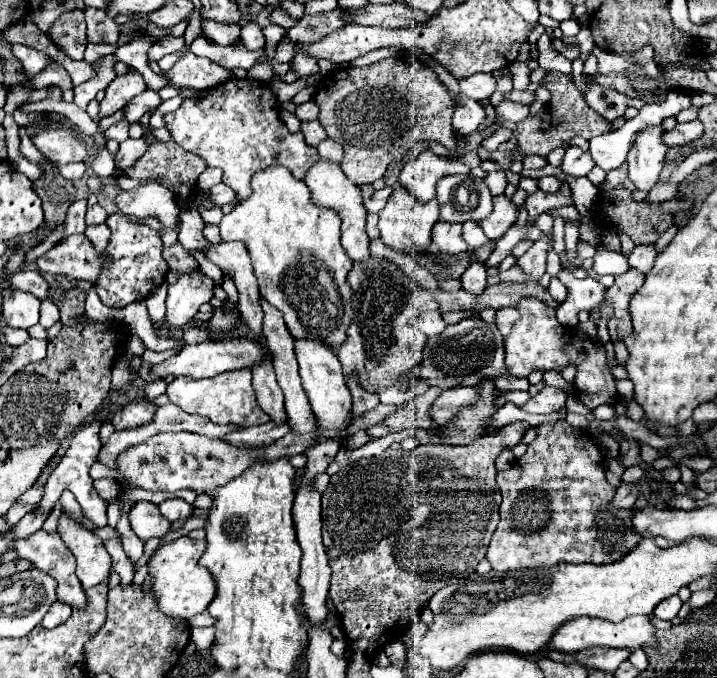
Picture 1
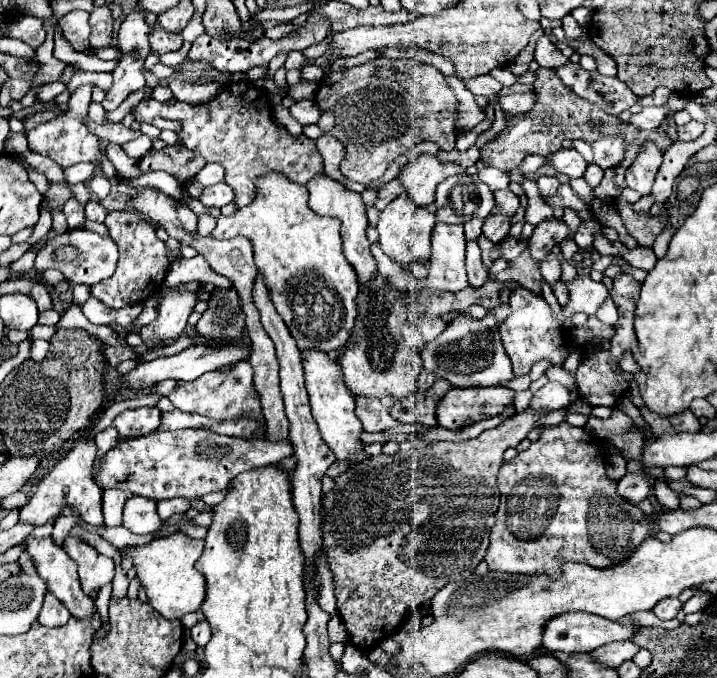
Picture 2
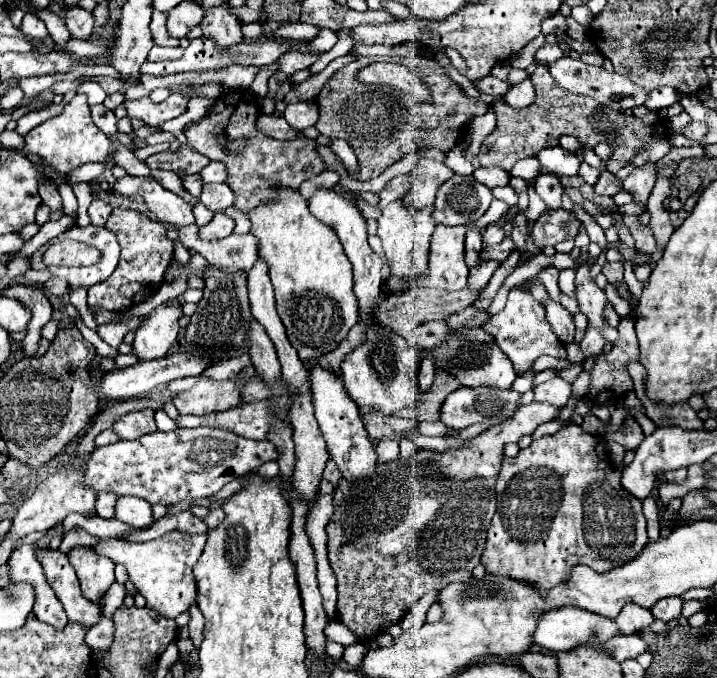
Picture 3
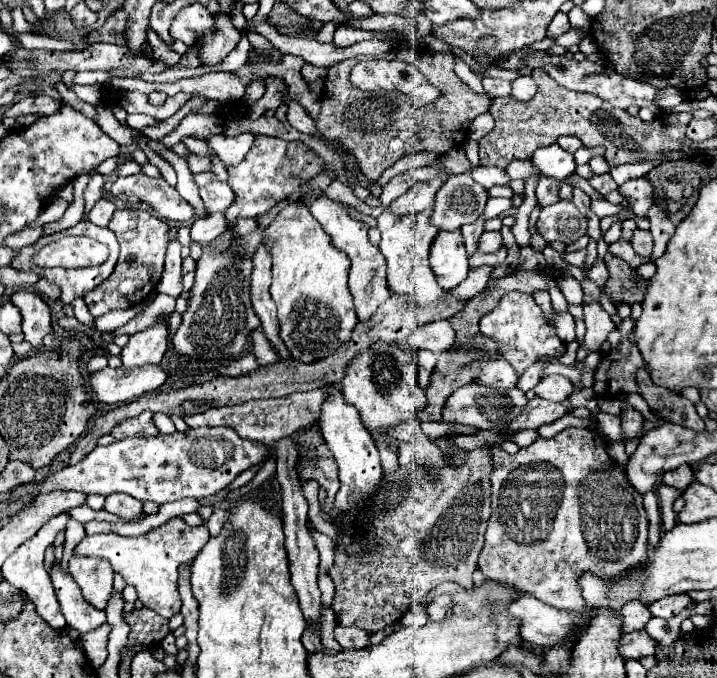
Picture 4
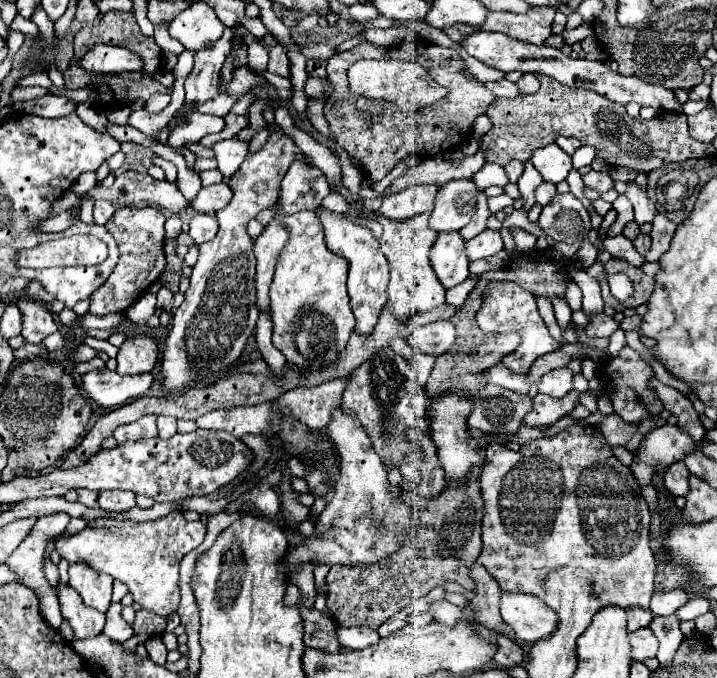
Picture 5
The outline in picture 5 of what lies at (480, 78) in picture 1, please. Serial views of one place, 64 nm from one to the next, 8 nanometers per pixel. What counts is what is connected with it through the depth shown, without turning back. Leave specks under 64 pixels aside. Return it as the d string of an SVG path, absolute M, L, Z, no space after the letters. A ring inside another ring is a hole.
M508 80L488 82L486 88L488 88L494 96L504 96L504 98L516 98L516 96L520 96L518 84L516 84L516 82L508 82Z

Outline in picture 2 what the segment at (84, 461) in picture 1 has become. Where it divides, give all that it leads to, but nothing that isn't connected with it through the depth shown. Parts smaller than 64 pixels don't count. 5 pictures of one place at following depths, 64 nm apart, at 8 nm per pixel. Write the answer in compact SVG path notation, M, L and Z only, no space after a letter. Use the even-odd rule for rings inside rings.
M78 438L74 442L70 454L64 456L54 466L54 470L38 484L38 490L32 494L28 504L20 508L18 522L30 524L30 526L46 526L46 524L52 524L62 514L62 510L68 506L68 508L74 508L82 516L84 522L88 522L92 526L104 524L102 508L100 508L102 506L102 490L92 482L92 474L90 474L94 460L96 460L94 440Z

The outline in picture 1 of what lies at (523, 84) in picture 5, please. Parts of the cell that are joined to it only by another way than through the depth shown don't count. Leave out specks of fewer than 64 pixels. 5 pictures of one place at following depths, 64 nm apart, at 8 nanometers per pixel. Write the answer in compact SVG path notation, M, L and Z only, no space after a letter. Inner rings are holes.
M502 100L496 106L496 114L498 114L498 118L506 118L510 122L520 122L520 120L524 120L524 116L530 114L530 106L528 104L510 102L510 100Z

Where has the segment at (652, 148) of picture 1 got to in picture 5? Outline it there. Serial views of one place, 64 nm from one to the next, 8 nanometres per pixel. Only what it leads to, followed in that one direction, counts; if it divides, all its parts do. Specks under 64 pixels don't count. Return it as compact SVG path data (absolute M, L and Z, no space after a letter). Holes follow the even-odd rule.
M614 182L614 189L616 192L620 192L620 194L626 194L628 198L630 198L630 202L632 202L632 206L634 206L634 220L638 222L638 224L646 224L646 222L652 222L654 220L654 216L656 216L656 206L654 206L654 202L650 202L648 200L648 196L646 196L646 192L644 190L640 190L634 182Z

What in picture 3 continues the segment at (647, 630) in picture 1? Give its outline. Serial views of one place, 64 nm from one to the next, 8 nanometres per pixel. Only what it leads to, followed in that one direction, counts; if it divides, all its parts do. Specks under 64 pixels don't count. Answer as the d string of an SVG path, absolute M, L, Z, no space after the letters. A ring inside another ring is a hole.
M564 606L564 608L554 608L548 612L536 614L536 630L534 630L532 638L538 646L542 646L548 652L564 652L564 650L572 650L576 646L582 646L594 634L596 634L598 642L606 642L614 634L618 634L618 626L614 620L608 620L600 614L580 610L580 608L572 608L572 606Z

